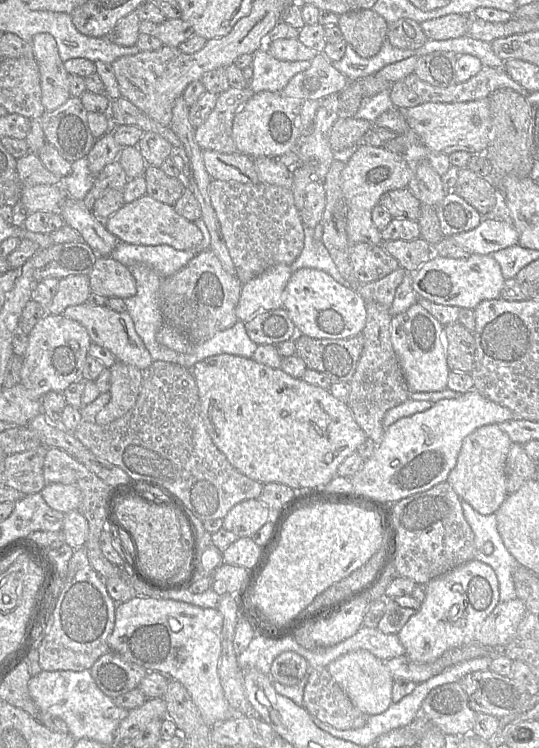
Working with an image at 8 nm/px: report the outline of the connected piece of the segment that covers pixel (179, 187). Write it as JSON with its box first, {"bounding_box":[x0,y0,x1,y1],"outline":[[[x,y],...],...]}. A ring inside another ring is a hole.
{"bounding_box":[143,165,186,205],"outline":[[[148,165],[143,173],[146,180],[146,195],[174,205],[186,189],[184,181],[177,177],[168,176],[160,167]]]}

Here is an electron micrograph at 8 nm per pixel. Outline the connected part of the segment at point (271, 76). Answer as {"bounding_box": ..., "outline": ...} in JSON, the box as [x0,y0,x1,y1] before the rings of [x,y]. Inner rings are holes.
{"bounding_box":[247,48,311,93],"outline":[[[260,48],[253,53],[253,77],[247,87],[254,93],[281,93],[293,76],[307,70],[310,65],[311,62],[307,60],[291,62],[275,59],[266,48]]]}

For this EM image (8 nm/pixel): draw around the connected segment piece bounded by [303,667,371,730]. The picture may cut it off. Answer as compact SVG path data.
M327 667L310 670L303 700L304 707L311 715L338 730L362 728L371 716L353 705Z

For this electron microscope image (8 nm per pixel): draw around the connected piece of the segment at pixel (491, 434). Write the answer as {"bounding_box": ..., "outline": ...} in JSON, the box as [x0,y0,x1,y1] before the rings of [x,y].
{"bounding_box":[446,424,511,515],"outline":[[[498,424],[483,425],[465,437],[457,463],[448,475],[446,481],[458,496],[482,515],[496,513],[508,496],[506,460],[511,444],[511,439]]]}

